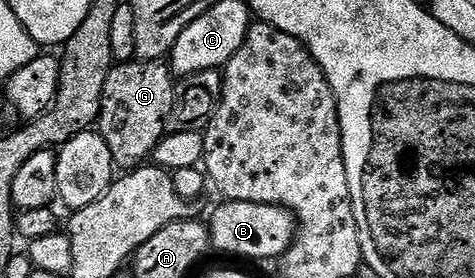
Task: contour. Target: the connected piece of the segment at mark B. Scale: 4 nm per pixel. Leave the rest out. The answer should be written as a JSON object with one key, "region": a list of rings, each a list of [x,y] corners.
{"region":[[[228,200],[220,205],[209,219],[211,248],[214,251],[224,252],[227,256],[244,256],[247,260],[278,261],[295,243],[297,221],[288,208],[240,200]]]}

